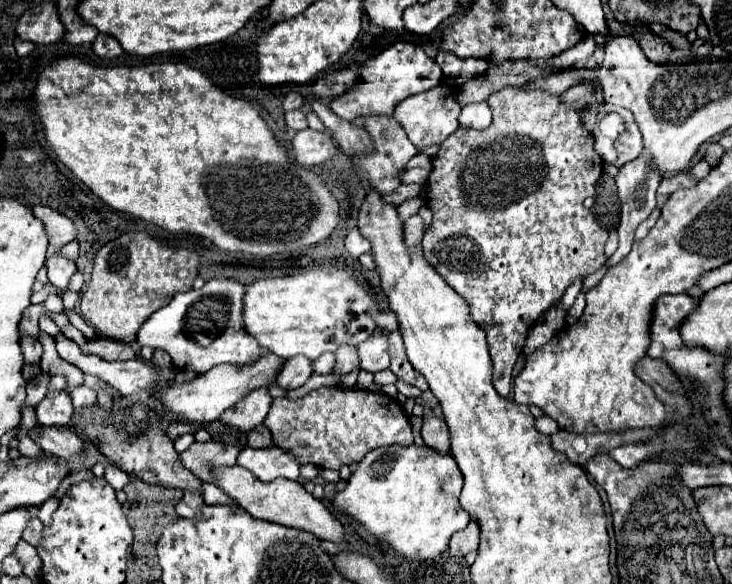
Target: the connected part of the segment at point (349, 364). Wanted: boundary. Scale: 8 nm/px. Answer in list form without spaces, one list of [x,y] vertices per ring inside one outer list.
[[[340,347],[336,351],[336,367],[334,367],[334,375],[340,377],[340,375],[346,375],[350,373],[354,367],[358,367],[358,351],[354,347]]]

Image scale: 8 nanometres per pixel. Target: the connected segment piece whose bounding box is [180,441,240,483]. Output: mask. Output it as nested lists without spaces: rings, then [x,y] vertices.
[[[208,441],[208,443],[192,443],[180,455],[180,461],[198,479],[208,483],[210,481],[210,467],[234,465],[238,455],[240,455],[238,445],[224,445],[220,441]]]

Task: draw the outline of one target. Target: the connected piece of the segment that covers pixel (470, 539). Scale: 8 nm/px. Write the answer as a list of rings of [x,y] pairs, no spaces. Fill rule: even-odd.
[[[472,519],[466,529],[462,529],[460,533],[454,533],[452,535],[452,541],[450,541],[450,549],[448,551],[454,557],[464,557],[470,551],[476,551],[478,549],[478,539],[480,539],[480,525],[478,525],[476,519]]]

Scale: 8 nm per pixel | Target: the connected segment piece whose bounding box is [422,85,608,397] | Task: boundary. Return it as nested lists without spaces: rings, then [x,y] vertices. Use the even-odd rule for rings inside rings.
[[[526,85],[522,87],[504,87],[496,93],[492,93],[488,97],[488,105],[492,109],[492,125],[488,129],[482,131],[474,131],[474,129],[464,129],[458,127],[442,145],[438,155],[432,159],[432,173],[428,177],[426,183],[426,205],[430,207],[430,211],[434,213],[434,219],[430,223],[430,227],[424,233],[422,239],[422,247],[424,247],[424,257],[426,261],[436,261],[434,269],[438,271],[438,275],[452,287],[458,291],[460,297],[464,297],[464,301],[470,307],[470,315],[472,319],[486,331],[488,337],[488,349],[492,355],[492,363],[494,363],[494,387],[502,397],[508,397],[510,389],[512,389],[512,369],[514,363],[518,359],[518,355],[522,353],[528,329],[544,315],[548,313],[548,309],[552,305],[556,305],[560,301],[560,297],[564,295],[564,291],[572,285],[572,281],[576,277],[588,277],[590,273],[598,271],[604,261],[604,245],[608,241],[608,231],[602,229],[594,215],[590,213],[590,209],[586,209],[582,205],[582,201],[590,195],[594,195],[596,189],[596,181],[602,175],[602,159],[600,155],[594,151],[594,137],[590,135],[588,129],[584,129],[584,111],[572,105],[564,105],[560,101],[558,95],[552,95],[548,91],[542,89],[528,89]]]

